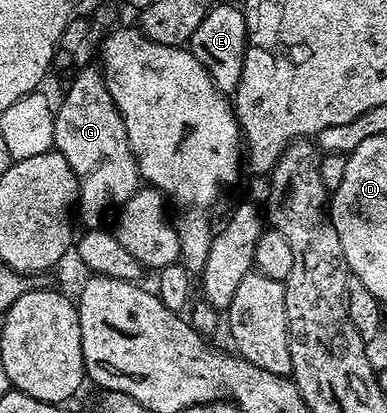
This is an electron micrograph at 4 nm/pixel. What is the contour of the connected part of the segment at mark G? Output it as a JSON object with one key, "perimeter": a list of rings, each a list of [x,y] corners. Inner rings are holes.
{"perimeter":[[[102,69],[76,70],[71,80],[63,103],[58,103],[55,110],[54,149],[69,160],[69,168],[79,181],[78,217],[80,214],[87,224],[95,224],[106,210],[114,211],[140,189],[139,165],[129,148],[123,117],[113,104],[113,96],[109,96]]]}

